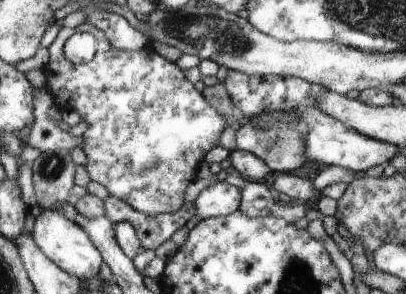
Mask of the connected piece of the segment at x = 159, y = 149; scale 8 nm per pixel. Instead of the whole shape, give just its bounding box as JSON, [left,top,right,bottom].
[43,23,226,216]

